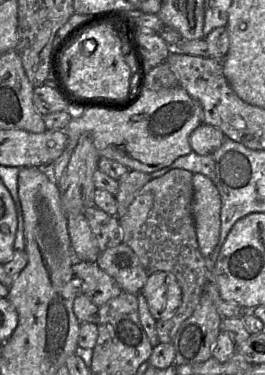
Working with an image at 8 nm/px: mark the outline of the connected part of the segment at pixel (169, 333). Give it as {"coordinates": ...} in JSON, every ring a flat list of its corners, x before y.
{"coordinates":[[174,168,150,180,138,191,127,213,118,219,122,243,134,251,146,274,170,272,175,275,182,289,182,302,174,316,156,321,156,332,161,343,173,343,180,325,199,305,206,282,205,257,199,250,192,213,192,178,193,173,190,171]]}

